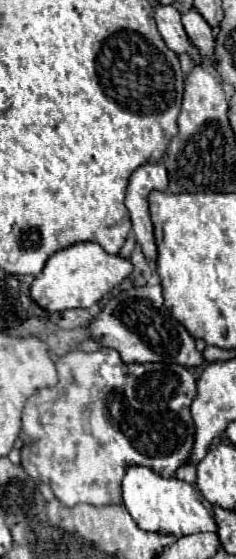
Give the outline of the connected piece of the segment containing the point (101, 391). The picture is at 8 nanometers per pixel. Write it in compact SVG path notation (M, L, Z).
M100 348L96 352L82 352L82 350L72 350L66 356L56 360L56 370L58 370L58 384L54 388L48 388L44 392L36 394L30 398L28 406L24 408L22 414L22 432L20 438L24 440L24 448L22 448L22 468L34 478L40 480L44 484L48 484L54 492L54 496L64 504L64 506L76 506L76 504L92 504L92 506L104 506L104 504L120 504L120 484L122 484L122 476L124 476L124 468L128 468L128 464L144 464L148 468L152 468L156 474L170 478L176 474L176 470L190 460L192 456L192 448L194 448L194 420L190 414L190 404L196 398L196 378L178 364L124 364L120 360L120 354L112 348Z

